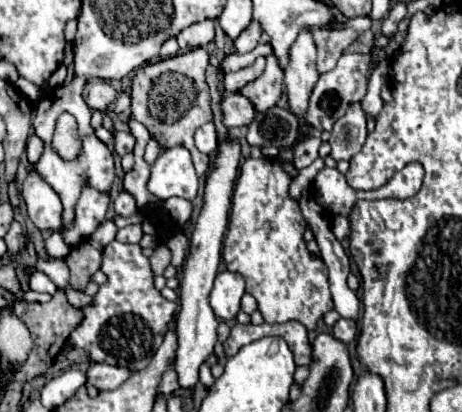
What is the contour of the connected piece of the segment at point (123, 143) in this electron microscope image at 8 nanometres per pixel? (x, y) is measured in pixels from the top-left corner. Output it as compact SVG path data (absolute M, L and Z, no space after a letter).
M116 131L114 133L114 151L124 157L126 153L130 153L134 147L134 137L132 133L122 133L122 131Z

